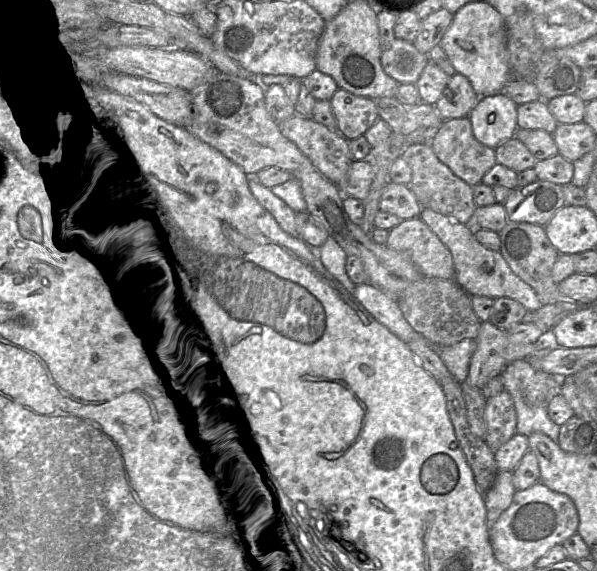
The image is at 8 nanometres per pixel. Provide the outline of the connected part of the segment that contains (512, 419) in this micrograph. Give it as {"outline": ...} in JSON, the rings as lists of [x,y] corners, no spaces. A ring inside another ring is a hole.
{"outline":[[[503,390],[486,400],[485,419],[487,432],[485,442],[493,453],[517,432],[517,415],[513,398]]]}

